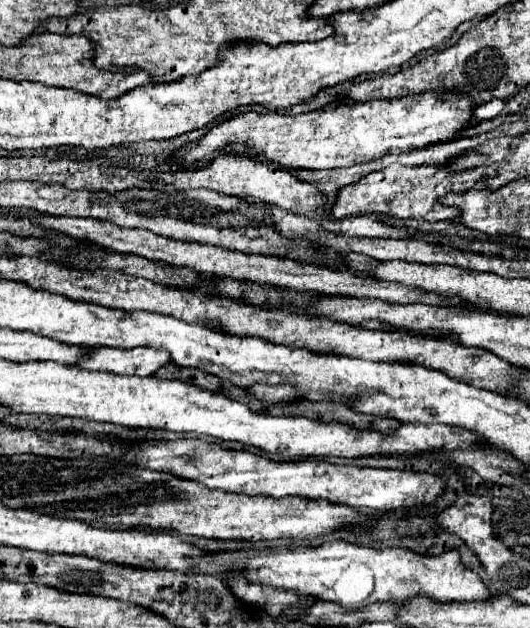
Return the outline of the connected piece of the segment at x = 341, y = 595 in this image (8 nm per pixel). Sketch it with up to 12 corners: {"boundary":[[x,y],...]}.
{"boundary":[[344,541],[210,553],[250,581],[354,609],[496,597],[456,549],[424,557]]}

